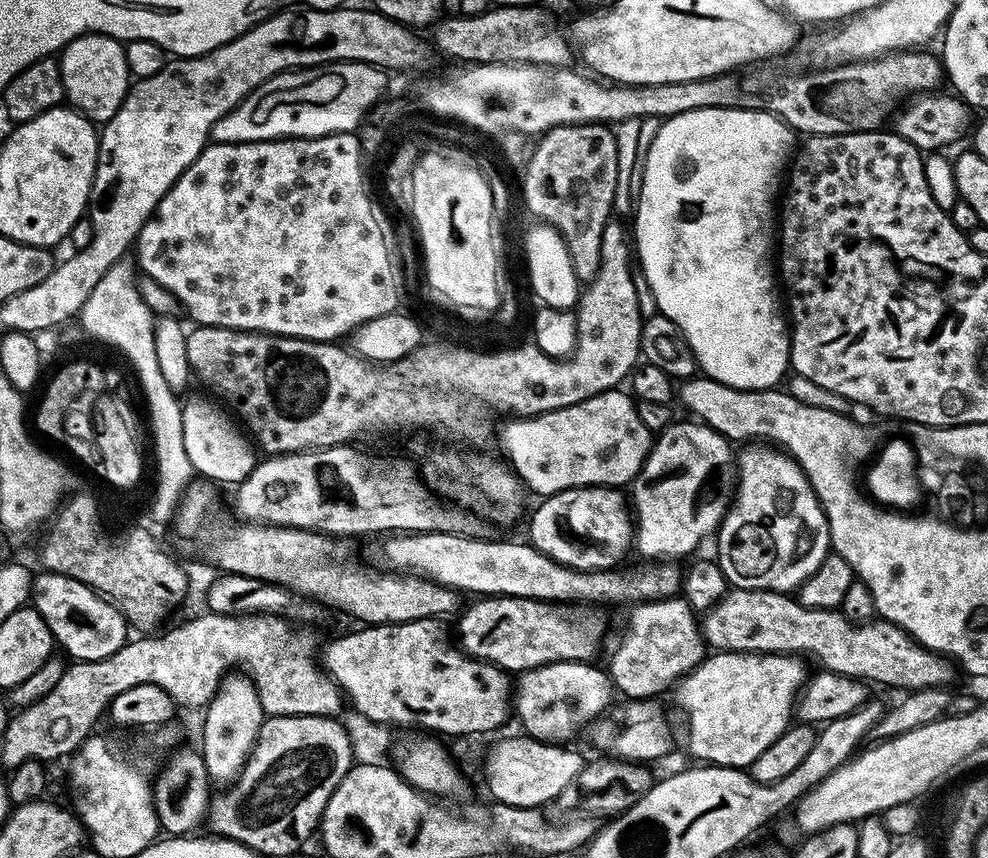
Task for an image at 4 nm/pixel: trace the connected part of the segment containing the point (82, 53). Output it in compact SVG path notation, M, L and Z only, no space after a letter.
M78 36L58 56L67 103L93 122L107 122L128 97L130 77L124 44L113 36Z

